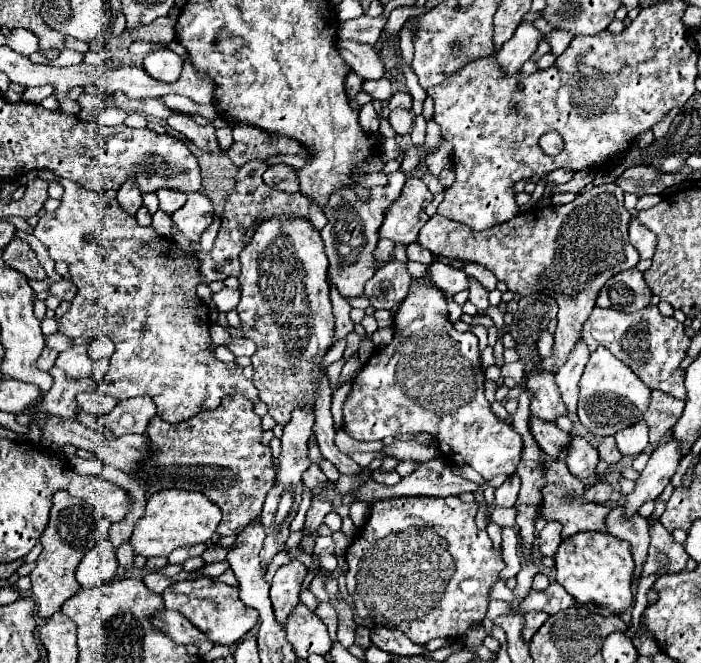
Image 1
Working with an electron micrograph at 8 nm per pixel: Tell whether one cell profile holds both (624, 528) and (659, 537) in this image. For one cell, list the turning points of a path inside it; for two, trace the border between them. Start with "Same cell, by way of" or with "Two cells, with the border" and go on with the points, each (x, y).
Two cells, with the border (641, 576), (643, 571), (643, 562), (646, 562), (647, 550), (649, 549), (650, 544), (649, 526)

